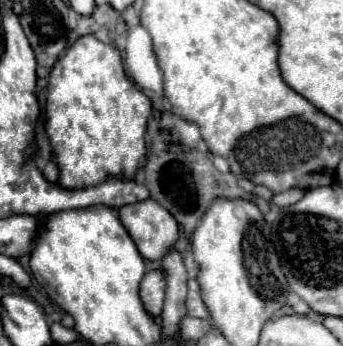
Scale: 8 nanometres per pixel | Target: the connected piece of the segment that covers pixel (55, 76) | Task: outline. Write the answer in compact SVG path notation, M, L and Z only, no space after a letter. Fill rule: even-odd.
M93 35L79 37L53 65L47 85L45 103L45 131L57 155L59 185L65 189L83 189L103 183L109 175L133 179L137 167L145 161L145 129L151 115L151 99L141 93L125 75L121 53Z

